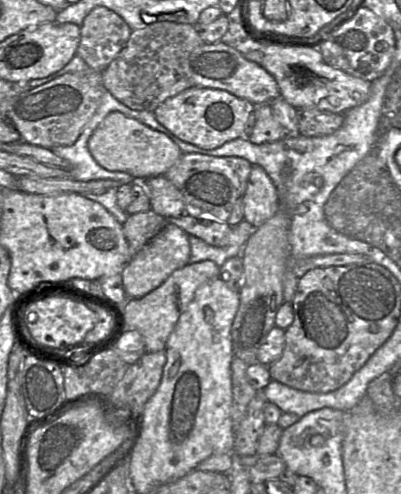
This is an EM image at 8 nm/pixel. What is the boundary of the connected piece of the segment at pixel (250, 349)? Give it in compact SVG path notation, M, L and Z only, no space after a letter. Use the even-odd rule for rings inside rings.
M280 207L270 219L255 227L240 255L243 262L242 285L239 291L239 306L231 325L231 340L234 357L243 360L248 366L257 362L260 346L269 331L276 326L276 313L284 303L283 276L288 269L301 276L318 267L346 266L373 261L367 255L358 253L335 253L294 259L289 243L289 230L290 217Z

